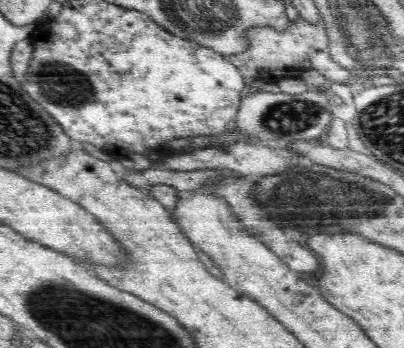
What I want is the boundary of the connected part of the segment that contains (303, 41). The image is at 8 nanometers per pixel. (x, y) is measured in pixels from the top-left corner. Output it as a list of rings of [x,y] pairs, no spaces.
[[[318,17],[315,24],[304,18],[298,18],[290,22],[282,32],[274,28],[254,28],[248,32],[248,38],[248,47],[242,53],[225,56],[240,70],[246,86],[252,81],[277,83],[282,78],[300,77],[300,66],[306,59],[310,61],[311,67],[328,81],[344,83],[350,77],[350,71],[332,60],[328,52],[326,26],[324,26],[324,21]]]

